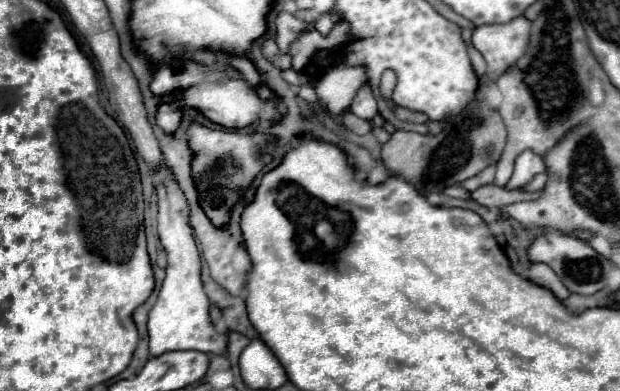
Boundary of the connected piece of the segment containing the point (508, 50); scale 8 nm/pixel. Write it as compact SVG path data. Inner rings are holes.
M523 16L507 24L479 26L473 32L471 44L479 50L487 62L487 76L495 82L507 66L511 66L521 54L525 54L525 42L529 42L531 22Z

